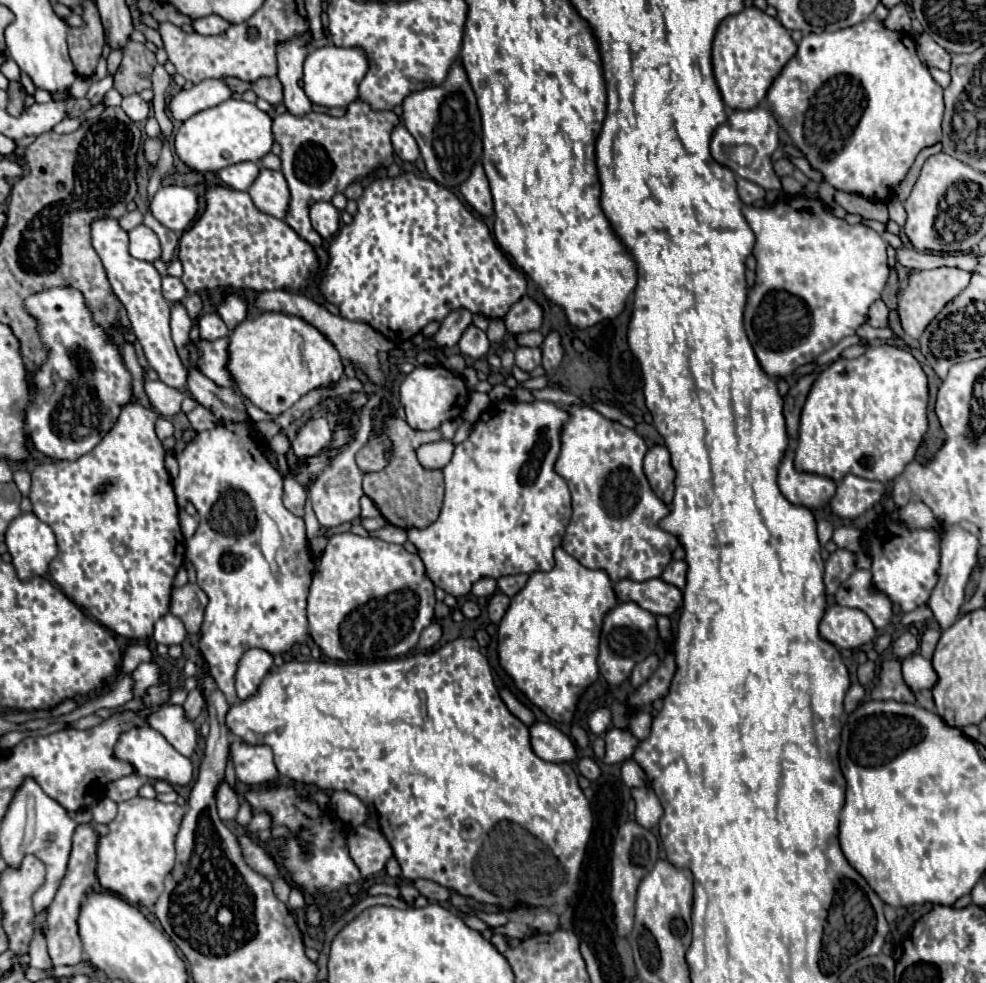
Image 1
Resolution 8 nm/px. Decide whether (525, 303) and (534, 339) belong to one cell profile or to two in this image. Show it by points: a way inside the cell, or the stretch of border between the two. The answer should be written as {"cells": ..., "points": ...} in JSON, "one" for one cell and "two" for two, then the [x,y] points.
{"cells":"two","points":[[515,338],[519,336],[519,334],[532,332],[533,330],[539,331]]}

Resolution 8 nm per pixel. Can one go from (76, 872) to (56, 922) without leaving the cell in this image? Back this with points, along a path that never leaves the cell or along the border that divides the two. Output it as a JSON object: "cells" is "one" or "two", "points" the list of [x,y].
{"cells":"one","points":[[61,901]]}

